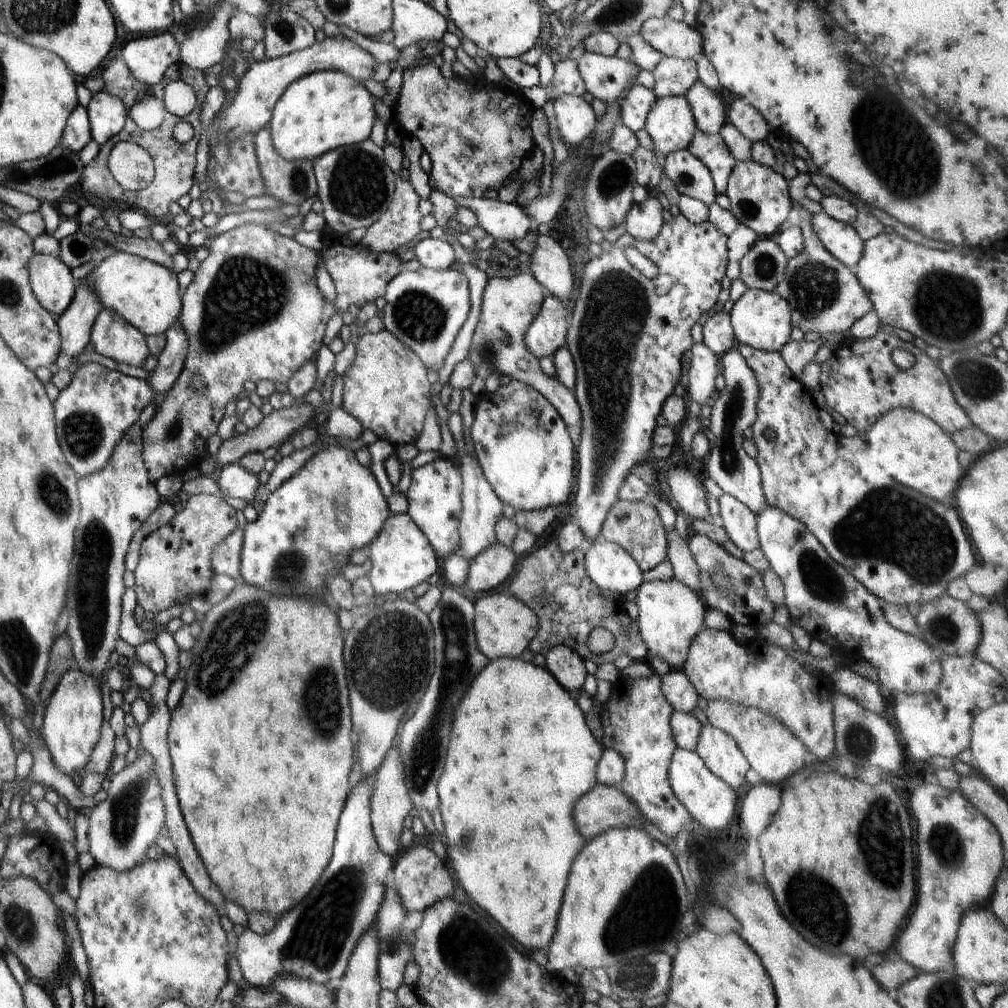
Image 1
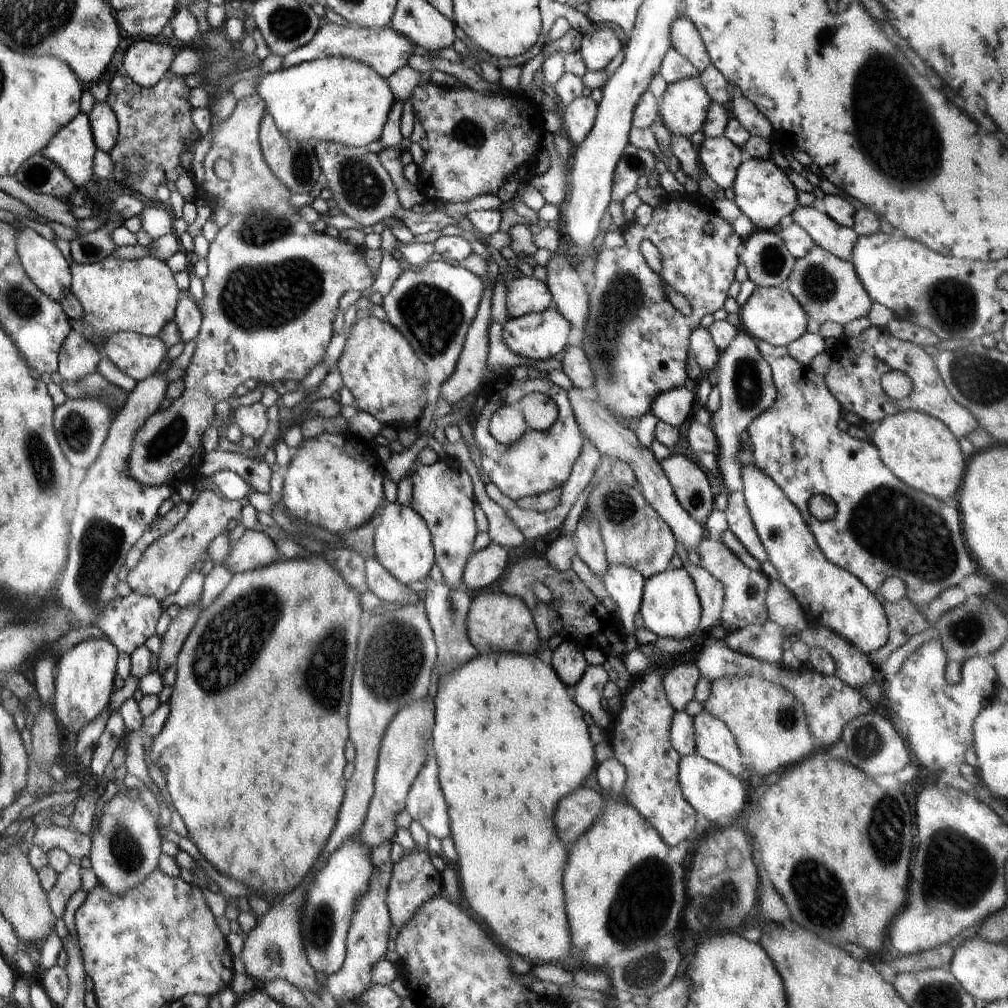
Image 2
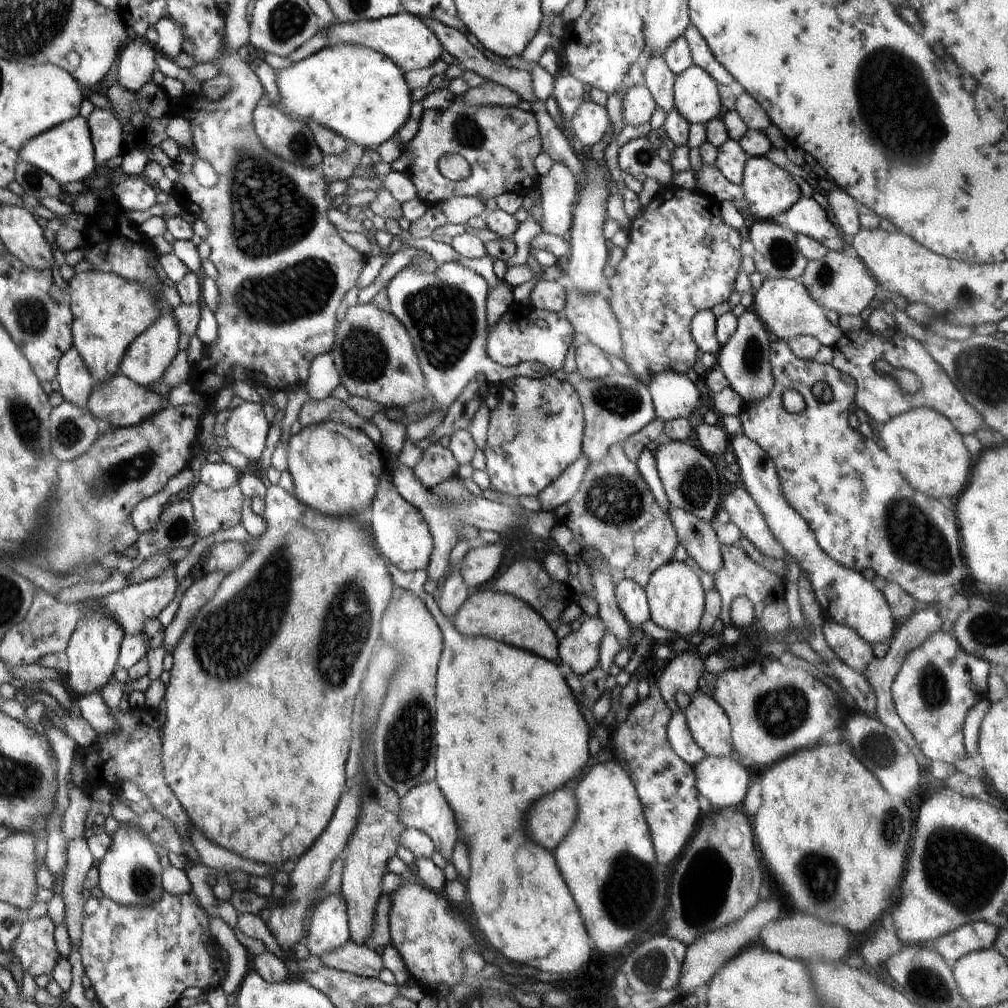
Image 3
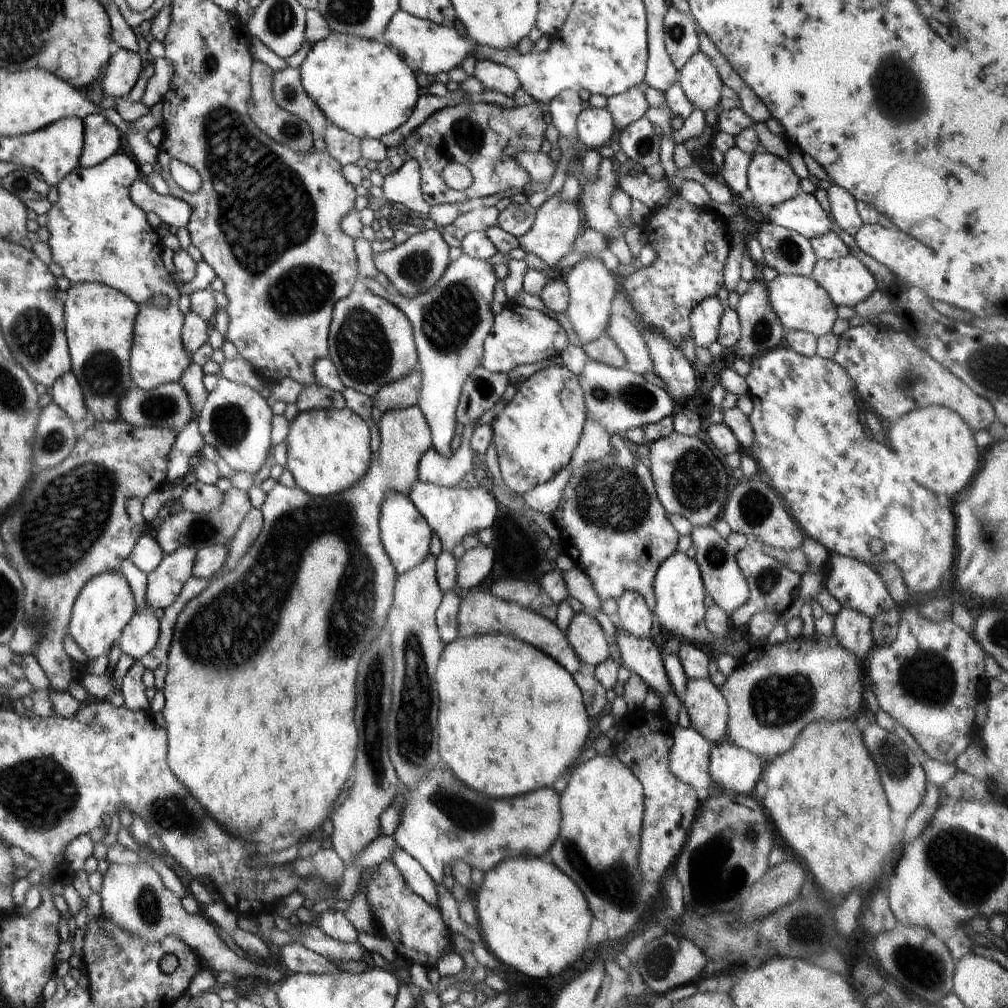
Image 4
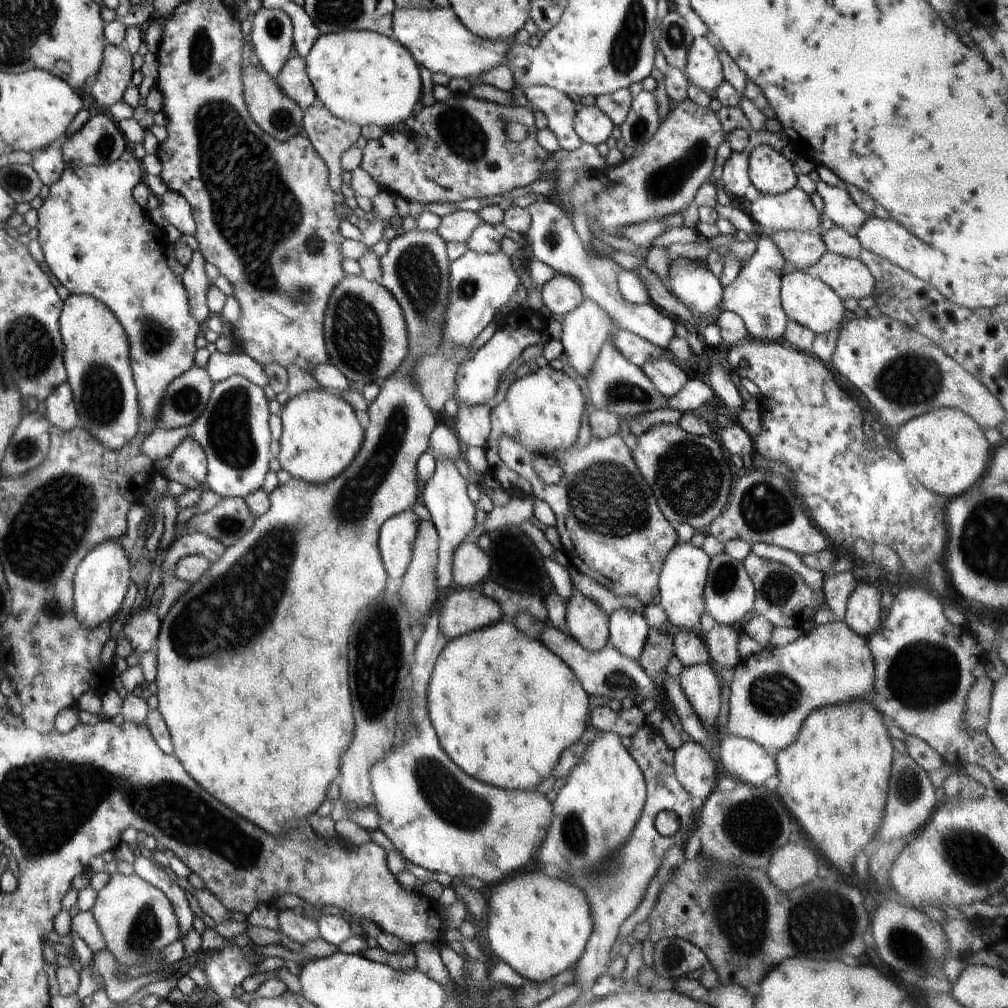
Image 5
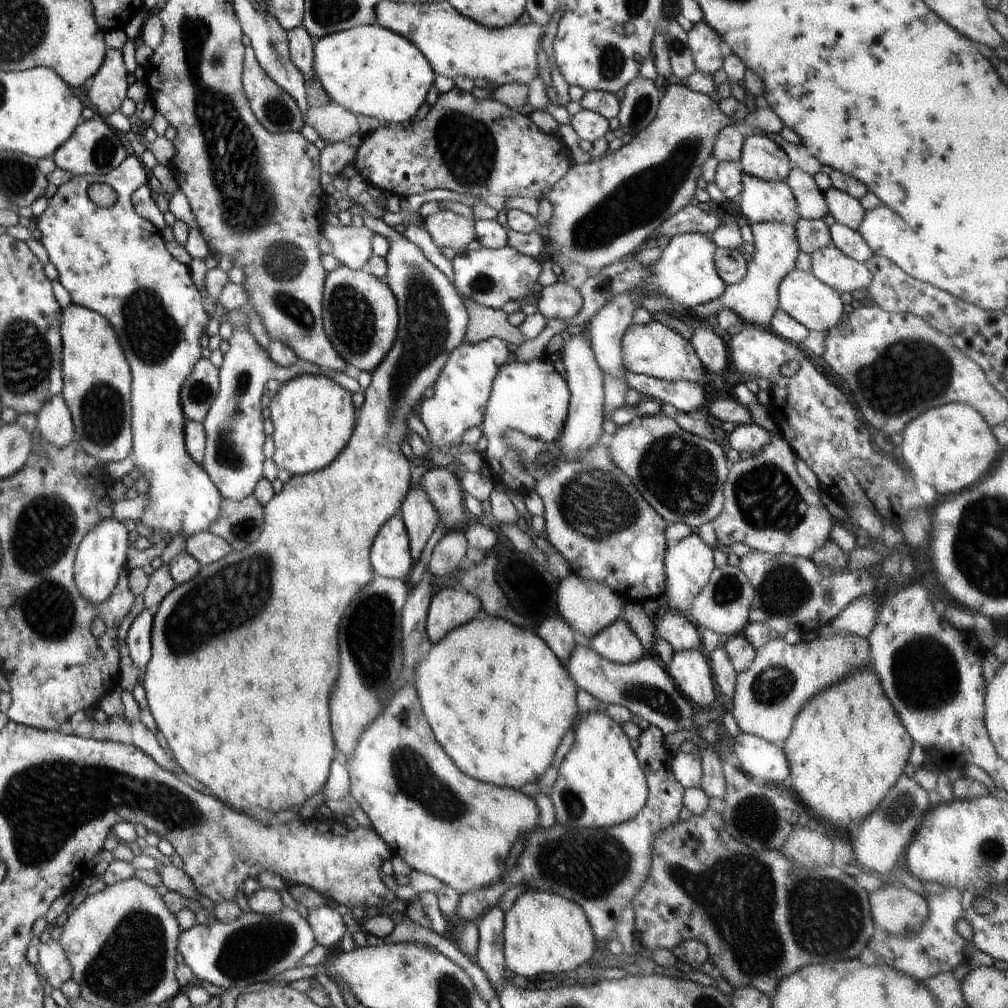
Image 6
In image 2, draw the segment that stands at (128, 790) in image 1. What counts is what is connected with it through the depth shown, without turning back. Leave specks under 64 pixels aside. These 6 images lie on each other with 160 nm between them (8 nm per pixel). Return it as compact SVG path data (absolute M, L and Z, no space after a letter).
M118 791L104 807L98 820L98 827L93 830L92 848L89 854L92 872L111 893L122 894L139 885L157 869L160 844L163 831L160 820L138 798L130 798Z

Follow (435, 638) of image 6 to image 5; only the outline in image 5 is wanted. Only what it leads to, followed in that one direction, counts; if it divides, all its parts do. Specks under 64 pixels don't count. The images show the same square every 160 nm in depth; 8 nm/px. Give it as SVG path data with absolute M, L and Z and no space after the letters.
M478 588L451 592L444 604L436 604L436 612L441 633L448 640L504 619L500 605Z

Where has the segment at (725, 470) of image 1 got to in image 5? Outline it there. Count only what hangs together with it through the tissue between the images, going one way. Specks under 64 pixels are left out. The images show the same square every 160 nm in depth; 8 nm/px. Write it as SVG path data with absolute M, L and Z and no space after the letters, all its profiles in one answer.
M761 231L761 237L756 242L755 255L749 258L733 284L723 288L723 301L719 309L719 314L728 310L736 313L743 320L748 337L756 341L782 338L789 321L780 298L781 270L786 264L784 257L769 238L769 233Z

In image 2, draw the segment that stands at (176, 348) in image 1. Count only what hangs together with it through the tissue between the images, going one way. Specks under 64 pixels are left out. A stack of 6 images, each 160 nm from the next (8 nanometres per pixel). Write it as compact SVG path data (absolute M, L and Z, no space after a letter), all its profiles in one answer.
M181 291L175 310L174 322L179 330L179 342L188 344L199 335L202 315L194 295L190 291Z

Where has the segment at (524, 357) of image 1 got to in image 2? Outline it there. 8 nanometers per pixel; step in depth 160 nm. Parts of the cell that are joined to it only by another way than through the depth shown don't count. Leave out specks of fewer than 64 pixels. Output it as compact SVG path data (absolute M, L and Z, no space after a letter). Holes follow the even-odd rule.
M534 275L507 279L503 276L502 282L507 286L507 318L518 317L539 313L554 306L552 295L544 281L539 281ZM572 387L566 391L566 394L571 402L576 424L579 424L583 436L601 452L601 456L610 456L612 460L622 461L630 466L636 480L639 482L640 491L646 502L660 515L660 518L664 519L664 522L672 529L678 542L682 542L688 551L695 549L698 553L700 542L704 538L701 523L692 518L692 515L688 514L683 506L680 506L674 496L668 477L665 476L651 449L644 447L638 441L634 429L622 426L600 403L587 399L580 389Z

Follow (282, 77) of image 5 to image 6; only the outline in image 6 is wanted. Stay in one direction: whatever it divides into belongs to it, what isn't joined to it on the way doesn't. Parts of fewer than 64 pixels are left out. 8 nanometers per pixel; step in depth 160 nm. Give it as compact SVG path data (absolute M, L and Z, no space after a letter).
M294 28L287 33L288 48L292 64L302 72L304 80L306 80L306 87L310 87L312 78L315 78L314 71L314 54L311 37L303 28Z

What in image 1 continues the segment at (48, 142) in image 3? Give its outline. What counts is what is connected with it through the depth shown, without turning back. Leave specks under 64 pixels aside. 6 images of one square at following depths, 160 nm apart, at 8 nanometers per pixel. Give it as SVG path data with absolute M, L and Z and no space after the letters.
M78 106L70 113L63 130L61 143L66 149L78 153L92 140L87 107Z

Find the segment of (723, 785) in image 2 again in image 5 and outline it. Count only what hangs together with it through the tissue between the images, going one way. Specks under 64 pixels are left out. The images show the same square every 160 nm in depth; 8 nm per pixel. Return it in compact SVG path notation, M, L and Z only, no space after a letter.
M726 736L720 743L720 762L728 775L755 787L776 774L774 754L753 740Z

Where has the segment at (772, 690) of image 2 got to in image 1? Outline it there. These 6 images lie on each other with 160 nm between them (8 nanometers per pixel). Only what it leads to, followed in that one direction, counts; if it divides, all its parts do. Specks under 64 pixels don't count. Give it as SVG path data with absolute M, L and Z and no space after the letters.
M720 699L708 701L705 713L710 725L729 734L734 739L746 757L749 768L758 772L762 782L771 785L784 782L786 778L790 778L794 772L798 772L804 766L804 754L806 754L807 748L783 723L776 720L776 717L758 709Z

